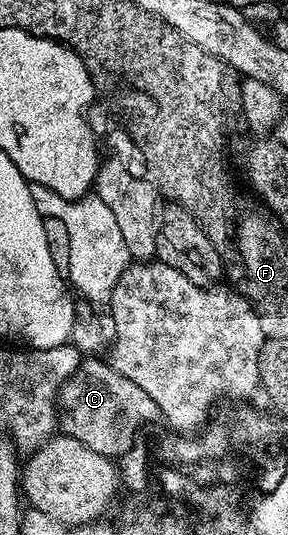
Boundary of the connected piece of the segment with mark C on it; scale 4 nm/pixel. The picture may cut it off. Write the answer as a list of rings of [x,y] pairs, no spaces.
[[[98,356],[83,357],[82,363],[72,372],[72,376],[63,384],[58,394],[58,408],[60,411],[60,430],[65,437],[80,440],[80,444],[88,444],[92,452],[100,452],[105,458],[118,460],[132,448],[134,442],[139,441],[138,429],[149,422],[159,421],[158,405],[140,384],[132,384],[128,376],[115,370],[109,361]]]

